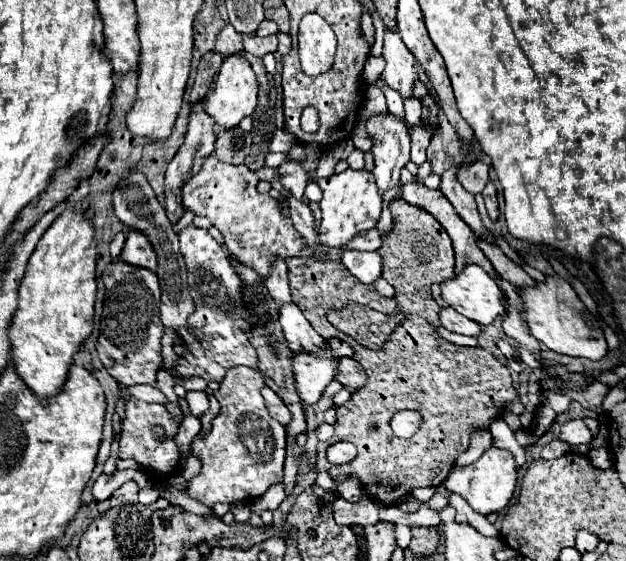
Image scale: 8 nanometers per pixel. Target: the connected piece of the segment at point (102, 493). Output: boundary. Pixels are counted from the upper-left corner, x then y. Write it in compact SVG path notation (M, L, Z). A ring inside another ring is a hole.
M123 469L123 471L115 471L113 475L99 475L99 479L93 483L93 499L103 501L107 499L117 487L121 487L125 481L137 481L137 485L141 489L149 489L153 487L151 477L143 477L141 471L133 471L133 469Z

